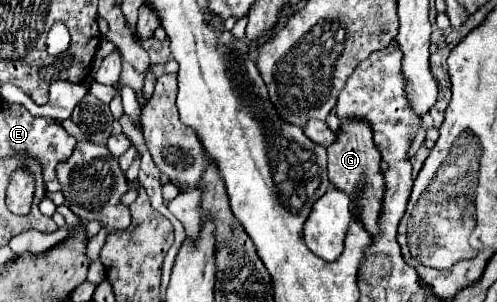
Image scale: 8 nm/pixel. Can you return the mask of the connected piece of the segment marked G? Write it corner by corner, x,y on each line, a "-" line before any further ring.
344,121
336,143
328,147
328,177
332,185
350,197
350,211
360,219
370,235
376,235
376,221
380,215
380,197
384,191
384,173
380,169
380,153
372,145
372,131
364,121

